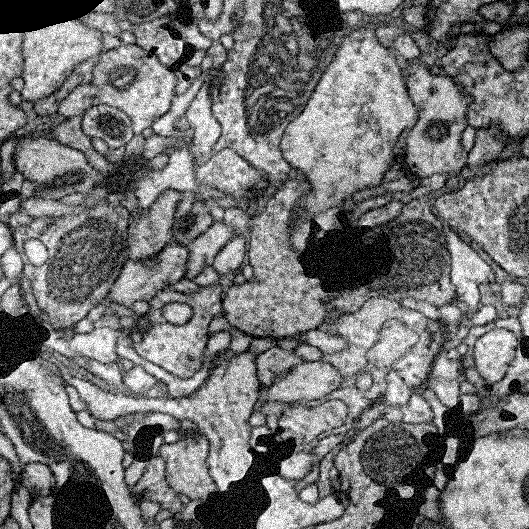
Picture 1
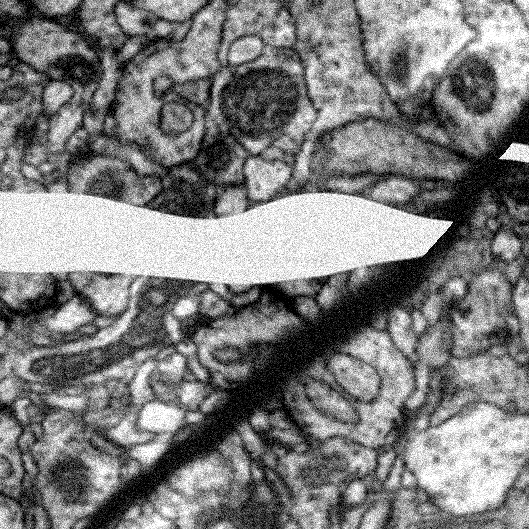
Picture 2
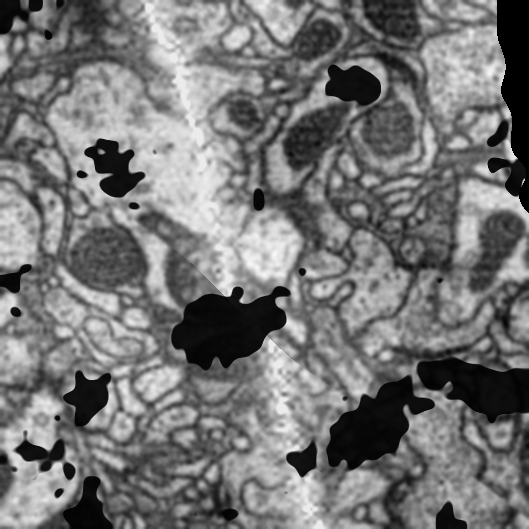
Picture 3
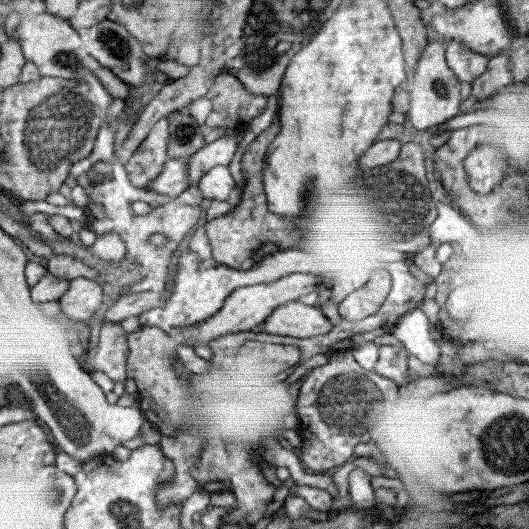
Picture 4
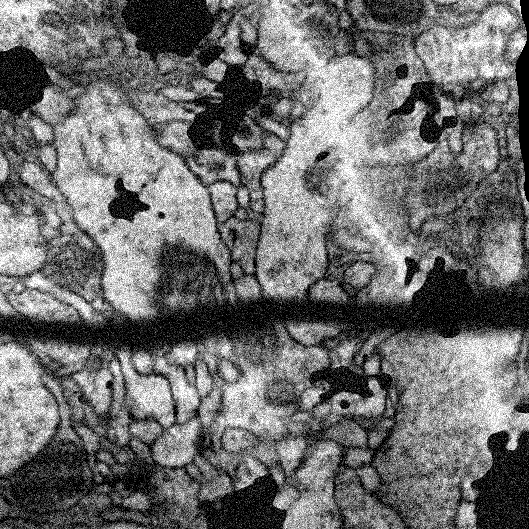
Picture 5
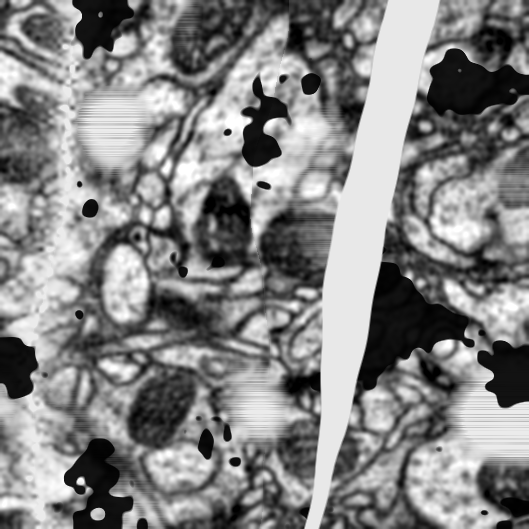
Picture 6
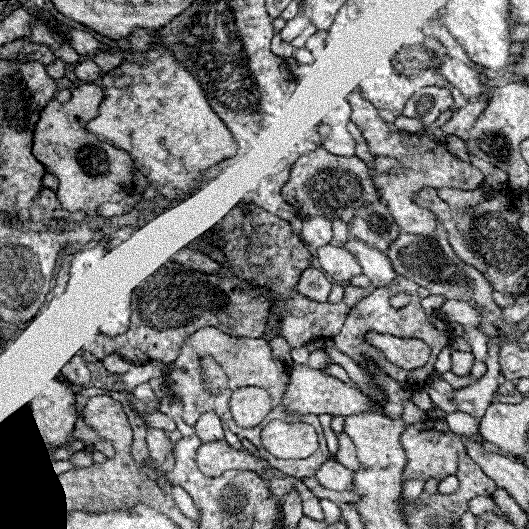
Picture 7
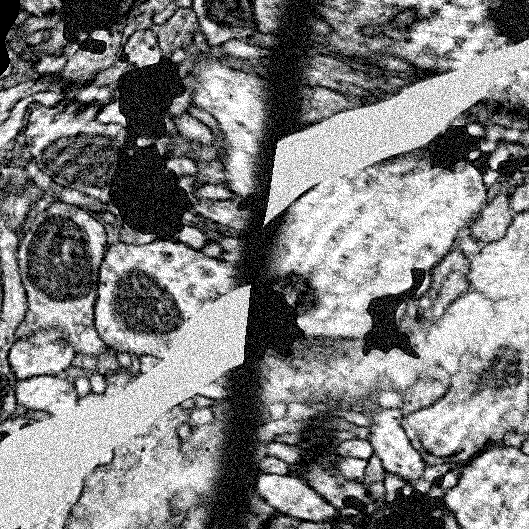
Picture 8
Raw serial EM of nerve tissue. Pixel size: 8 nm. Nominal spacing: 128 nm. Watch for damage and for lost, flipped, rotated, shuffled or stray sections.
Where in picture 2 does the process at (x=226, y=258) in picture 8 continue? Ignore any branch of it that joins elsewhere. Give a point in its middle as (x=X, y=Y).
(x=169, y=372)

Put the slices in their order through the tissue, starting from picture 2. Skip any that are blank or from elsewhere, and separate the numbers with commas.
2, 7, 1, 4, 6, 3, 5, 8

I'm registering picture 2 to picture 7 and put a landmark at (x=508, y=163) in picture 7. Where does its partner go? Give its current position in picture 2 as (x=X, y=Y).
(x=81, y=97)

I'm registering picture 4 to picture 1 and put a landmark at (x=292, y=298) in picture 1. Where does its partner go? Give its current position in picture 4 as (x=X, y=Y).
(x=268, y=234)

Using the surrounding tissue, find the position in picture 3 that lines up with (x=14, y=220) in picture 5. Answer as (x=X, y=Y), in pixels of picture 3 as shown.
(x=48, y=212)

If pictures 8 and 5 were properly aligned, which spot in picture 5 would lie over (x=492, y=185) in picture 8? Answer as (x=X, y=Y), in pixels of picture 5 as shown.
(x=48, y=164)

